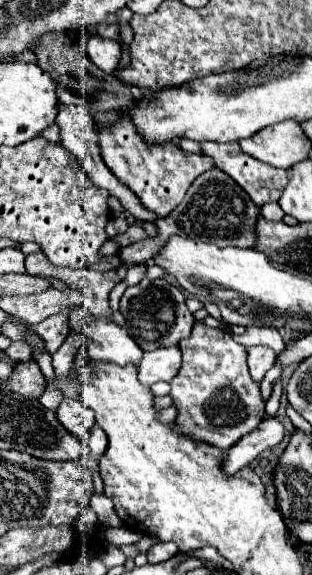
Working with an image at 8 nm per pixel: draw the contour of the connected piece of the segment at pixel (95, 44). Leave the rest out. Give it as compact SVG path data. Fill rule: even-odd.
M90 36L88 42L88 54L92 62L104 70L106 74L112 74L118 68L118 62L122 58L122 46L118 40L108 40L102 36Z

